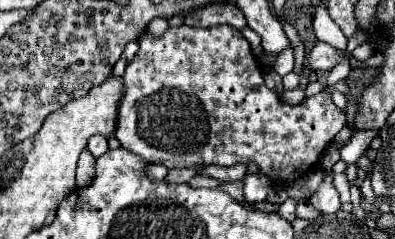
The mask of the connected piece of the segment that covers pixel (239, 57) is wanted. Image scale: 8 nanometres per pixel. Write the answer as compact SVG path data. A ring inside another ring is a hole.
M181 25L167 29L159 39L151 37L147 31L139 37L139 53L123 75L123 97L117 109L113 137L119 139L123 149L141 155L149 163L163 163L169 169L211 163L229 167L255 161L259 173L267 175L273 183L283 183L286 178L287 181L297 179L297 175L305 173L310 165L317 165L321 153L345 123L345 115L335 107L327 89L305 99L301 105L285 105L275 91L265 87L261 67L241 31L233 27L211 27L211 31L207 31Z

